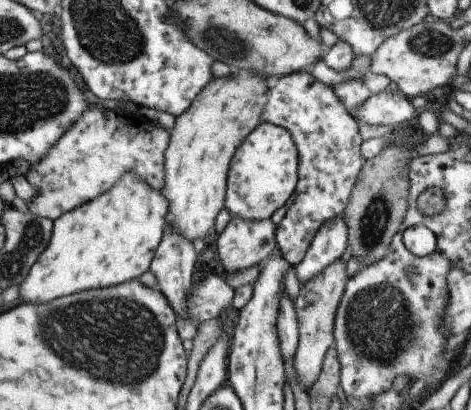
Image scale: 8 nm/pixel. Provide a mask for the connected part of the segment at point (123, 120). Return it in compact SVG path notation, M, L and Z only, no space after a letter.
M91 106L63 136L24 174L35 194L27 200L27 211L53 221L61 214L107 192L125 172L153 190L163 188L163 152L169 131L151 123L135 122L130 115Z

